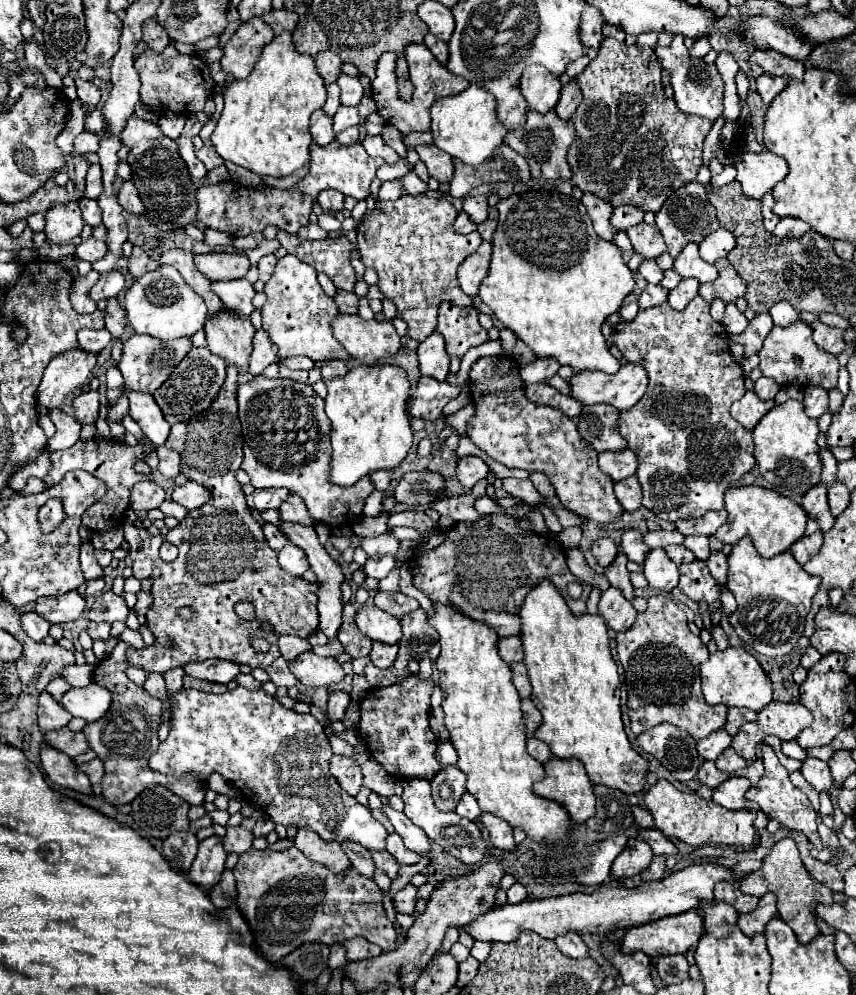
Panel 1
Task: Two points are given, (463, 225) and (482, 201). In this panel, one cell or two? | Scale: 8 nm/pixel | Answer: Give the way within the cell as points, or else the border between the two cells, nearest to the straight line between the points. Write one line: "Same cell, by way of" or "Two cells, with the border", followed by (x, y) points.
Two cells, with the border (462, 211), (464, 211), (468, 216), (470, 216), (470, 218), (478, 225)

